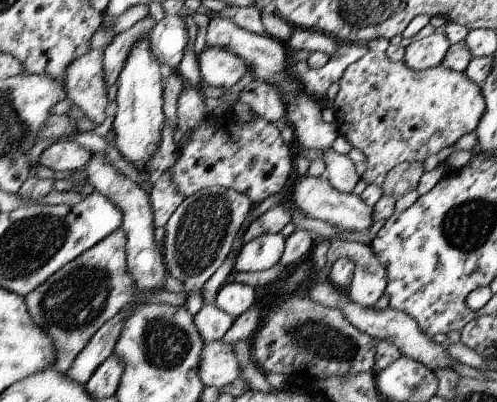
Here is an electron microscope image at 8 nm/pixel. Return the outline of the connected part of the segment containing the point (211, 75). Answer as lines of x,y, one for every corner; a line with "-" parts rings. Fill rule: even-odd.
206,47
196,55
201,80
210,87
232,89
246,73
248,65
242,57
222,47

